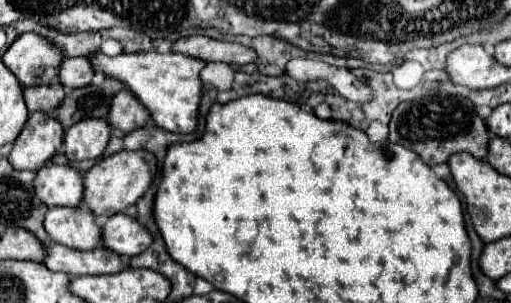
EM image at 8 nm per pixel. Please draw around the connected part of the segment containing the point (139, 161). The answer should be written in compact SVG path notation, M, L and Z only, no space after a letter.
M145 150L135 152L115 152L103 160L99 160L91 170L83 176L83 206L87 206L95 216L113 216L123 212L127 206L135 204L139 196L151 186L157 172L157 160L153 154Z

